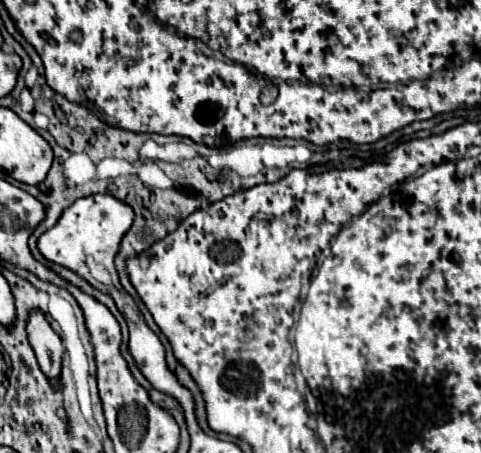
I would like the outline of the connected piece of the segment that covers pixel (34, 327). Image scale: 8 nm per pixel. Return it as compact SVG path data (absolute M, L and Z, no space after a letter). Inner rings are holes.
M41 311L33 313L27 323L29 343L37 355L39 367L45 377L53 383L55 389L61 389L61 357L65 353L59 335L51 329L45 315Z

